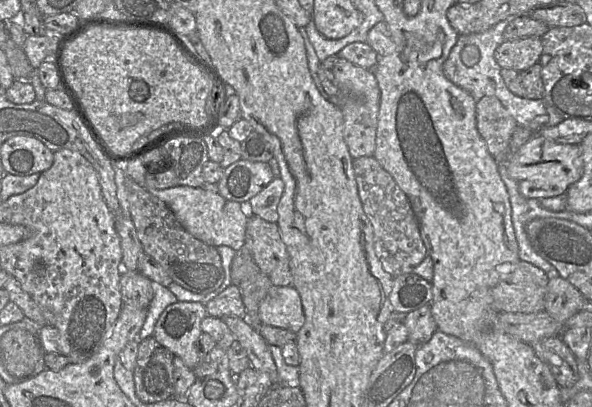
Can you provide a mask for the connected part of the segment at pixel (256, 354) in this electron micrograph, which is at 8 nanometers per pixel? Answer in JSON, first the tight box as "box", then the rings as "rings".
{"box":[223,316,279,384],"rings":[[[227,316],[223,319],[235,336],[235,340],[246,350],[251,367],[259,372],[267,373],[272,383],[279,384],[277,367],[273,360],[270,345],[266,343],[258,330],[247,321],[236,316]]]}

